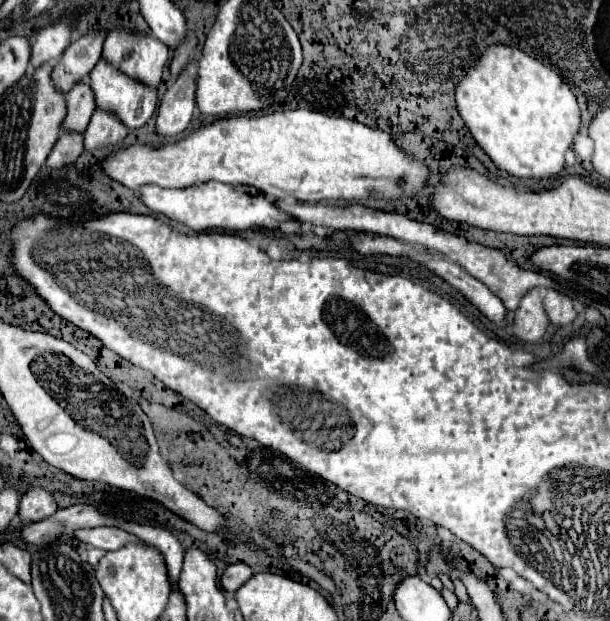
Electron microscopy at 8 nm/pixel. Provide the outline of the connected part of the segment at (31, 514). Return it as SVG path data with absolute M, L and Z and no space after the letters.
M33 486L33 488L27 488L21 496L19 518L23 524L39 522L39 520L45 520L51 514L55 514L55 510L57 510L57 502L55 502L53 494L41 486Z

